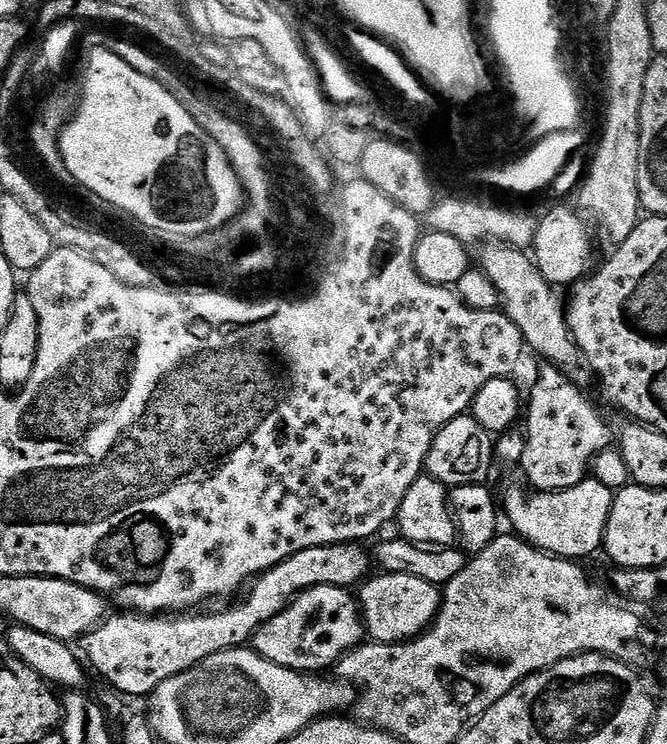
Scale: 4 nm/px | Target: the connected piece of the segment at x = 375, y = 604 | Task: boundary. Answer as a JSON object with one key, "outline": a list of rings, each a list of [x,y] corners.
{"outline":[[[390,572],[374,576],[365,579],[358,588],[358,603],[364,618],[365,633],[378,644],[399,644],[402,640],[414,640],[420,633],[427,632],[440,613],[441,589],[410,574]]]}

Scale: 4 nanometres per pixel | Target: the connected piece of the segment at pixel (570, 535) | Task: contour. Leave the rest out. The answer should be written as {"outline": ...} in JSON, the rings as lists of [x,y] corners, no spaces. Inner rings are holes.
{"outline":[[[585,478],[578,486],[561,492],[538,492],[529,494],[523,487],[512,488],[502,498],[502,512],[512,523],[511,531],[527,544],[563,560],[584,562],[587,556],[601,551],[606,534],[606,522],[610,518],[614,492],[602,482]]]}

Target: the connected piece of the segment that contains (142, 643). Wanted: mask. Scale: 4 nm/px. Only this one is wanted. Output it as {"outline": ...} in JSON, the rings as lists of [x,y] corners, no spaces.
{"outline":[[[349,542],[347,544],[310,546],[306,550],[298,550],[298,554],[278,562],[278,566],[255,577],[247,591],[235,602],[232,602],[237,602],[237,604],[232,604],[229,608],[222,609],[221,612],[196,610],[191,614],[109,615],[107,619],[80,637],[78,648],[81,649],[79,648],[79,651],[90,668],[90,663],[92,663],[93,670],[100,672],[101,678],[106,683],[113,684],[118,691],[125,692],[128,696],[151,697],[152,691],[158,686],[162,686],[162,682],[166,682],[166,678],[174,678],[174,674],[182,674],[186,670],[190,670],[190,666],[198,666],[198,662],[202,662],[202,658],[210,658],[210,654],[218,654],[227,648],[245,647],[251,641],[252,635],[266,622],[270,622],[270,618],[274,618],[274,614],[280,614],[300,592],[310,590],[314,586],[338,586],[351,589],[353,586],[359,585],[369,575],[368,564],[370,568],[369,553],[367,556],[360,548],[363,547],[359,543]]]}

